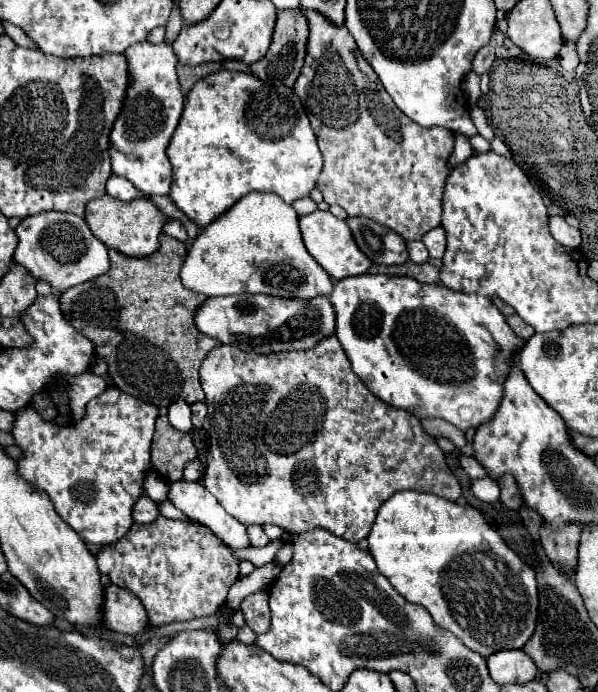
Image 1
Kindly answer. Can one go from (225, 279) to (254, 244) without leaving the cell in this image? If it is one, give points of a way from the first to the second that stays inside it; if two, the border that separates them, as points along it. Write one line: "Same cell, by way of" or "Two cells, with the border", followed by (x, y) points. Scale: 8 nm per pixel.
Same cell, by way of (237, 260)

